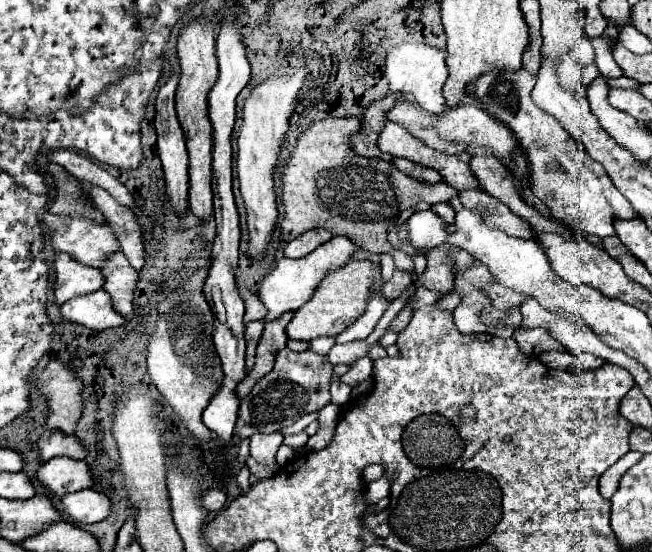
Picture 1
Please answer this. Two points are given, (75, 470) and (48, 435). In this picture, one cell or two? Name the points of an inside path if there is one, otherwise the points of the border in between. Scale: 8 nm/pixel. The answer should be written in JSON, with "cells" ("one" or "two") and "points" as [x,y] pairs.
{"cells":"two","points":[[40,464],[44,464],[45,462],[49,462],[49,460],[52,460],[53,458],[58,458],[61,456],[73,458],[73,460],[84,460]]}

